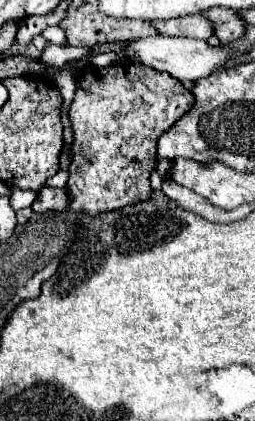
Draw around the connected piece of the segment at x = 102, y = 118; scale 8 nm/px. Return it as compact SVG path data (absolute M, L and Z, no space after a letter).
M117 62L105 68L87 66L77 78L77 90L69 106L69 118L75 130L73 158L69 166L69 206L89 214L101 214L123 208L127 204L143 202L151 196L149 176L157 166L157 138L169 130L193 106L193 94L171 74L157 72L149 66L135 66L133 62Z

